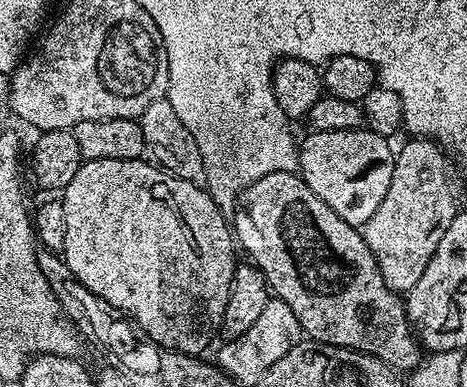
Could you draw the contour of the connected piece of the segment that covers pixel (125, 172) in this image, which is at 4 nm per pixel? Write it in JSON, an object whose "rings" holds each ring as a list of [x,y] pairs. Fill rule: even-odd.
{"rings":[[[96,159],[95,161],[83,160],[80,171],[72,175],[72,183],[66,185],[60,200],[64,207],[65,220],[65,238],[61,256],[72,271],[72,275],[80,279],[80,283],[84,283],[84,287],[88,287],[88,291],[92,291],[92,295],[96,295],[98,300],[108,303],[111,309],[125,315],[134,324],[140,326],[157,345],[162,345],[166,349],[175,349],[177,353],[205,354],[204,351],[209,347],[210,340],[214,336],[216,338],[219,336],[224,319],[224,307],[228,307],[228,291],[232,287],[236,264],[236,258],[234,258],[236,238],[232,232],[231,222],[227,214],[210,198],[209,192],[201,185],[193,185],[184,179],[172,176],[165,169],[146,159],[136,161]]]}

